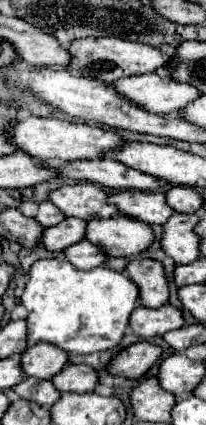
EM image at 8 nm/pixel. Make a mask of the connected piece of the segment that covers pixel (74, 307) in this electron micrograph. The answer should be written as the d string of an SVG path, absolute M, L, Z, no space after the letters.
M38 260L28 272L28 284L20 298L20 304L30 312L28 314L28 344L48 342L70 354L94 354L116 348L126 332L128 318L136 304L140 302L138 286L124 274L114 272L106 266L94 268L88 272L76 270L68 260Z

